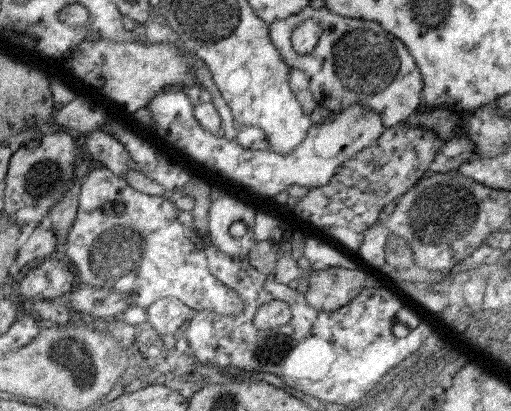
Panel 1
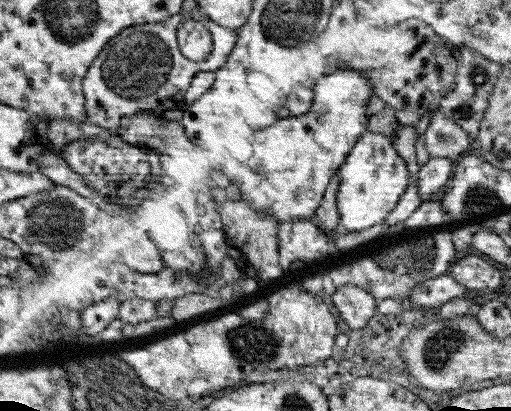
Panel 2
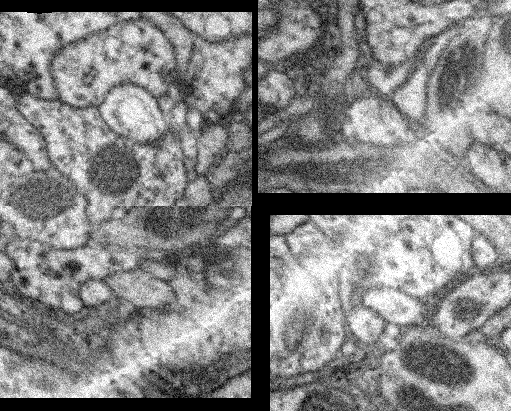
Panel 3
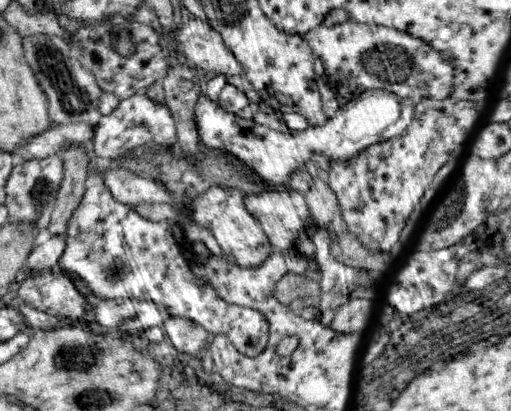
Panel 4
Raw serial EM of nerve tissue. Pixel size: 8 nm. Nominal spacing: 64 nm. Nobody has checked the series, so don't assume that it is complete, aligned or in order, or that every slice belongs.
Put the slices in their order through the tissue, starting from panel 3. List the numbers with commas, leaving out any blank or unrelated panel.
3, 4, 1, 2

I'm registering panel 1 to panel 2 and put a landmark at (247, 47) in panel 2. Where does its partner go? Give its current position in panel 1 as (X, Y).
(252, 40)

